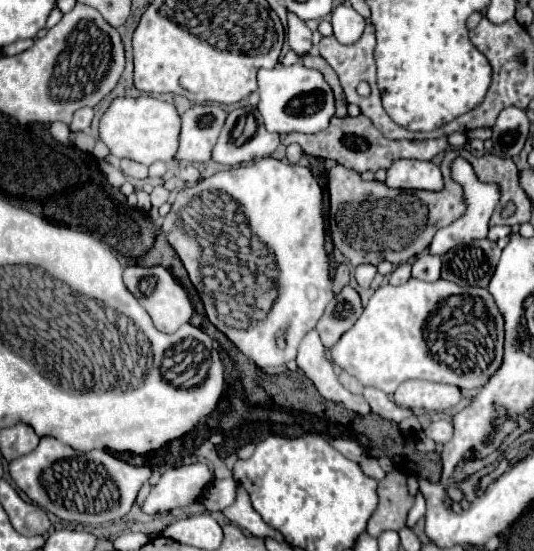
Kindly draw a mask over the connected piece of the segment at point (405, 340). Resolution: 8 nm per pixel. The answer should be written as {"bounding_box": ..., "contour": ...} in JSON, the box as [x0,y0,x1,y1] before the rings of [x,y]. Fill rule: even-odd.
{"bounding_box":[331,278,503,396],"contour":[[[415,278],[401,286],[385,284],[375,290],[359,320],[333,346],[331,358],[363,386],[379,388],[389,396],[409,378],[457,384],[459,388],[479,388],[501,364],[503,316],[487,288],[461,288],[447,280],[421,282]],[[475,346],[477,366],[471,366],[471,362],[469,366],[459,364],[459,354],[467,352],[463,362],[471,360]]]}

